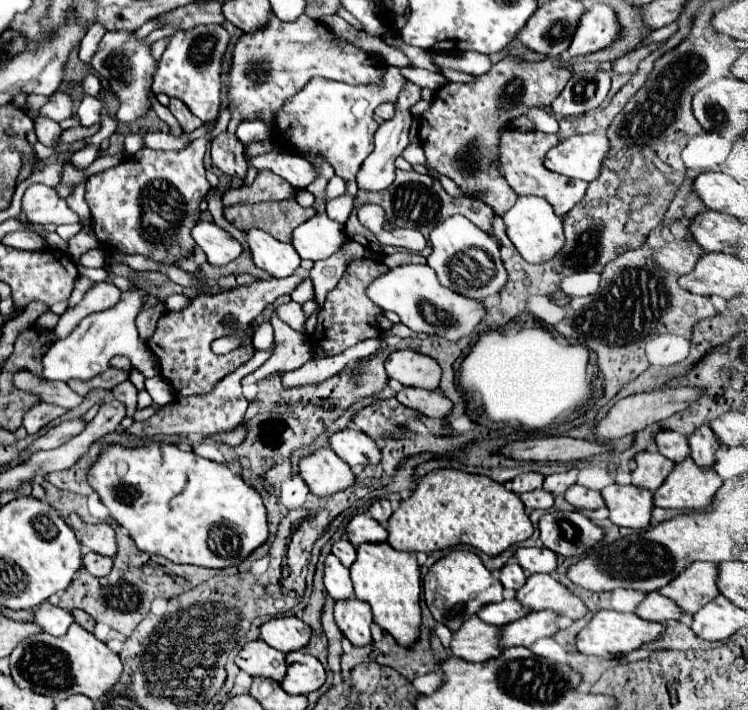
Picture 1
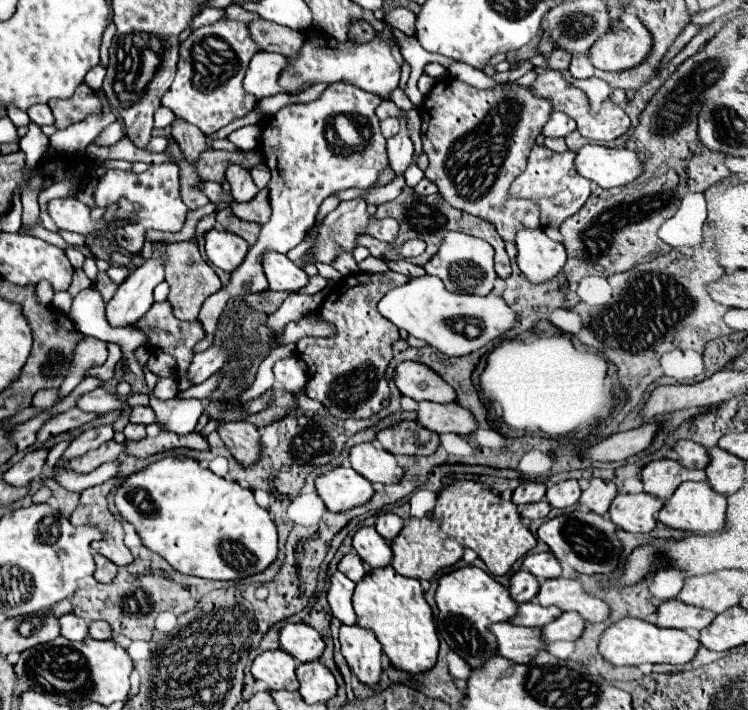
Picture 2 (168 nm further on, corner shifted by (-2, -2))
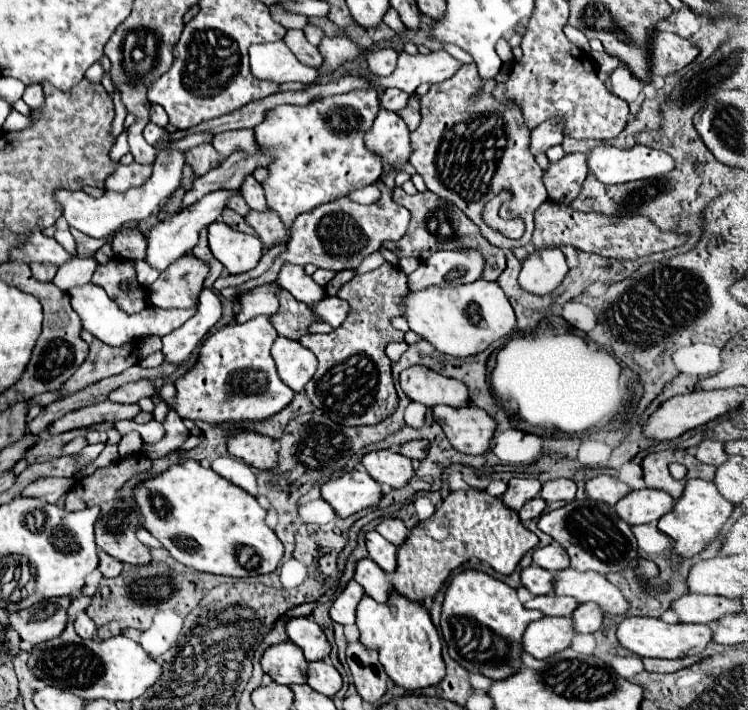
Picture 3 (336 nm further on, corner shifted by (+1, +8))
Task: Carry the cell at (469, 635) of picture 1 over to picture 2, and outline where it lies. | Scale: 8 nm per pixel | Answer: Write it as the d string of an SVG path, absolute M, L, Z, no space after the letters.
M493 623L489 625L489 633L497 639L497 655L513 663L529 663L537 651L545 649L545 643L537 639L537 629L517 627L511 623Z

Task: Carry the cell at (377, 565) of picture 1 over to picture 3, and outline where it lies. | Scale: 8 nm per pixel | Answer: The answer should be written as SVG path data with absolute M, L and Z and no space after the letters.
M394 591L386 605L378 605L366 595L356 609L356 627L360 629L360 643L378 651L380 665L394 685L416 691L434 687L444 679L446 665L442 659L442 643L424 605L414 605L414 601L406 601L406 597L398 597Z

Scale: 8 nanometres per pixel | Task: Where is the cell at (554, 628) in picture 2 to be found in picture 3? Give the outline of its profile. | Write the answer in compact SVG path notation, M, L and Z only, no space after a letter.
M582 603L574 613L574 627L576 633L596 633L602 627L604 611L596 603Z

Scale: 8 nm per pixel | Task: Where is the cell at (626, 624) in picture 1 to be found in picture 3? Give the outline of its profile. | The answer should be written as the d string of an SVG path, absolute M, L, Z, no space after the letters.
M626 617L618 625L618 641L624 649L644 657L656 657L656 659L682 659L688 655L696 655L706 649L706 645L712 641L712 627L710 625L688 625L688 623L676 623L668 625L662 619L652 617Z

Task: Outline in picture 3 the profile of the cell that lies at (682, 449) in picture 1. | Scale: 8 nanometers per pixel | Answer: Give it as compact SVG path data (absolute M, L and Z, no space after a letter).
M706 439L706 441L702 441L702 443L698 445L696 457L698 457L702 463L714 465L714 467L722 465L722 463L728 459L728 455L726 455L726 451L724 451L724 443L710 441L710 439Z

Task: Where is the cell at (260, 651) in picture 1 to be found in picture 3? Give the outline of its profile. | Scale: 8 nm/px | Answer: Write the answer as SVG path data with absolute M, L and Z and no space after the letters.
M292 641L272 645L262 655L262 669L276 681L284 685L306 683L308 661L304 659L302 649L298 649Z

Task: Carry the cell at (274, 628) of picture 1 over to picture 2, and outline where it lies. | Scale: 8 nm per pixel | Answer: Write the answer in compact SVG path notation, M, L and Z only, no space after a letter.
M287 623L285 627L281 627L279 645L301 663L319 659L325 647L321 635L305 623Z

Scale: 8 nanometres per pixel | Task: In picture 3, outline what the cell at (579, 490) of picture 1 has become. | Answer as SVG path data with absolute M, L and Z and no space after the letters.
M598 475L586 483L586 495L594 501L602 501L608 505L616 505L630 491L632 491L630 485L618 481L616 477L610 477L610 475Z

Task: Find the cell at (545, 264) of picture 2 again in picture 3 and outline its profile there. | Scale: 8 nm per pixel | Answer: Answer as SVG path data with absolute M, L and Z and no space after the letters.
M542 249L542 253L534 251L534 253L530 253L530 257L526 261L522 261L522 271L520 271L518 283L524 291L542 297L542 295L552 293L562 283L566 273L568 273L568 265L566 265L564 253L560 249Z

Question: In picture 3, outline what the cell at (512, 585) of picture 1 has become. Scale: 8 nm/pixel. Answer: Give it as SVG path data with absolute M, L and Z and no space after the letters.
M530 565L528 569L522 571L522 585L534 595L552 593L552 587L554 587L552 579L554 579L554 573L546 571L546 569L538 567L538 565Z

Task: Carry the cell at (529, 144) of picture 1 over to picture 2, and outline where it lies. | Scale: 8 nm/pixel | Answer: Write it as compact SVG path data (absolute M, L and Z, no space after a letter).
M533 145L527 169L509 187L511 197L527 197L541 209L541 223L545 229L557 229L567 217L575 215L591 195L591 181L573 171L573 151L555 153L545 145Z

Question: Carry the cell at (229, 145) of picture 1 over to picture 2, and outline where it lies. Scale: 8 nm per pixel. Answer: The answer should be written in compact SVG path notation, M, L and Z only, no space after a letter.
M227 165L227 181L231 187L231 195L235 201L249 201L253 199L253 195L259 191L251 179L249 169L241 167L241 165Z

